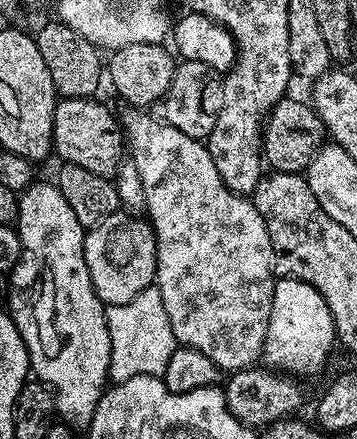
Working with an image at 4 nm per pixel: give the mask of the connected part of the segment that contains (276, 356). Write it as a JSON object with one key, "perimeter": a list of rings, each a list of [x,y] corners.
{"perimeter":[[[276,278],[262,362],[270,370],[292,377],[315,375],[331,355],[331,339],[333,343],[331,314],[329,305],[325,305],[325,297],[321,297],[313,285],[300,279]]]}

